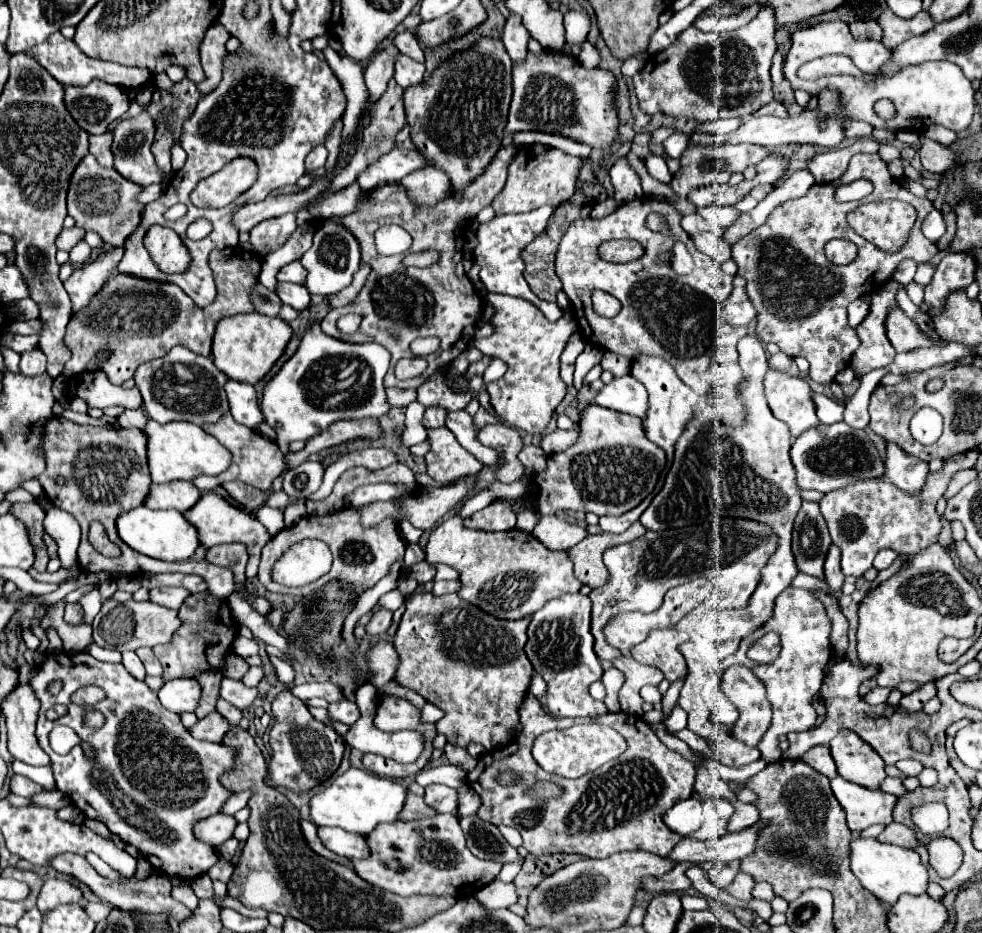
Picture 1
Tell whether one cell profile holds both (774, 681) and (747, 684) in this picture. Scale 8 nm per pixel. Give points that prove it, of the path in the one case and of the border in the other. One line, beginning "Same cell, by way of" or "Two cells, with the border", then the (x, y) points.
Two cells, with the border (734, 665), (739, 664), (749, 668), (753, 675), (756, 675), (756, 678), (765, 686), (765, 695), (772, 711), (771, 722)

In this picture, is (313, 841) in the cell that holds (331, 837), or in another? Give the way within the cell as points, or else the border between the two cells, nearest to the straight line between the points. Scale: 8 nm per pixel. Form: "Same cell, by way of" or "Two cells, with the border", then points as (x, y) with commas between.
Two cells, with the border (318, 827), (320, 840), (328, 850), (353, 861)

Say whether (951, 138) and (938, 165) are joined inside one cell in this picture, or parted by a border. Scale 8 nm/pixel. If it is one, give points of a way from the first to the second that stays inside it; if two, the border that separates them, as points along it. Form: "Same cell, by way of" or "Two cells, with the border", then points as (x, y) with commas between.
Two cells, with the border (922, 134), (927, 138), (930, 138), (931, 140), (935, 140), (935, 142), (939, 142), (939, 144), (942, 144), (946, 148), (951, 148)

